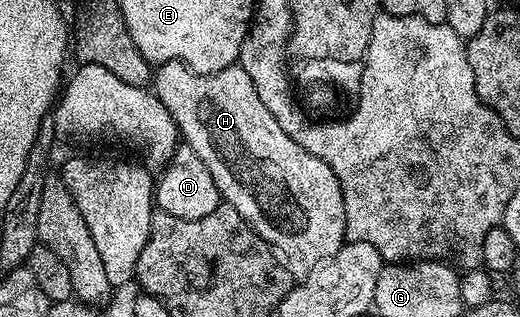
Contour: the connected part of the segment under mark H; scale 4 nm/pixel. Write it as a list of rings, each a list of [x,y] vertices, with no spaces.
[[[178,62],[160,64],[153,72],[153,91],[155,97],[165,106],[165,110],[169,110],[169,114],[174,118],[182,143],[194,150],[197,158],[201,158],[201,162],[205,162],[205,166],[209,166],[209,174],[213,174],[213,182],[217,182],[217,190],[220,197],[230,204],[233,210],[237,210],[237,214],[241,214],[241,218],[245,218],[248,226],[266,244],[270,244],[275,249],[283,263],[286,264],[287,270],[292,277],[302,278],[308,276],[317,265],[322,264],[323,261],[329,259],[333,254],[337,254],[337,250],[343,247],[347,235],[345,230],[345,202],[341,194],[341,186],[337,182],[333,170],[321,158],[317,158],[313,154],[309,154],[309,150],[297,146],[297,142],[293,142],[293,138],[289,138],[289,134],[285,134],[285,130],[281,130],[277,118],[273,118],[273,114],[269,114],[269,110],[262,104],[260,96],[257,95],[257,89],[253,86],[253,81],[250,80],[249,74],[245,74],[243,68],[232,66],[225,70],[217,70],[213,74],[202,76],[196,72],[190,72],[188,68],[183,67]]]

